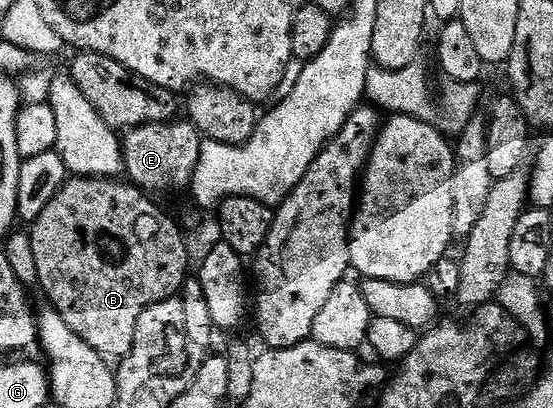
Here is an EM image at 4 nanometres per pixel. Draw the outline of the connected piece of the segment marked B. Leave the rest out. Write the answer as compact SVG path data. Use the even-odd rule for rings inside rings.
M113 178L66 179L47 210L31 224L37 284L45 291L46 301L87 346L106 358L127 355L135 342L139 314L155 302L178 295L187 279L185 271L191 268L187 240L181 237L180 226L160 212L140 188L129 182L117 183L121 182Z

